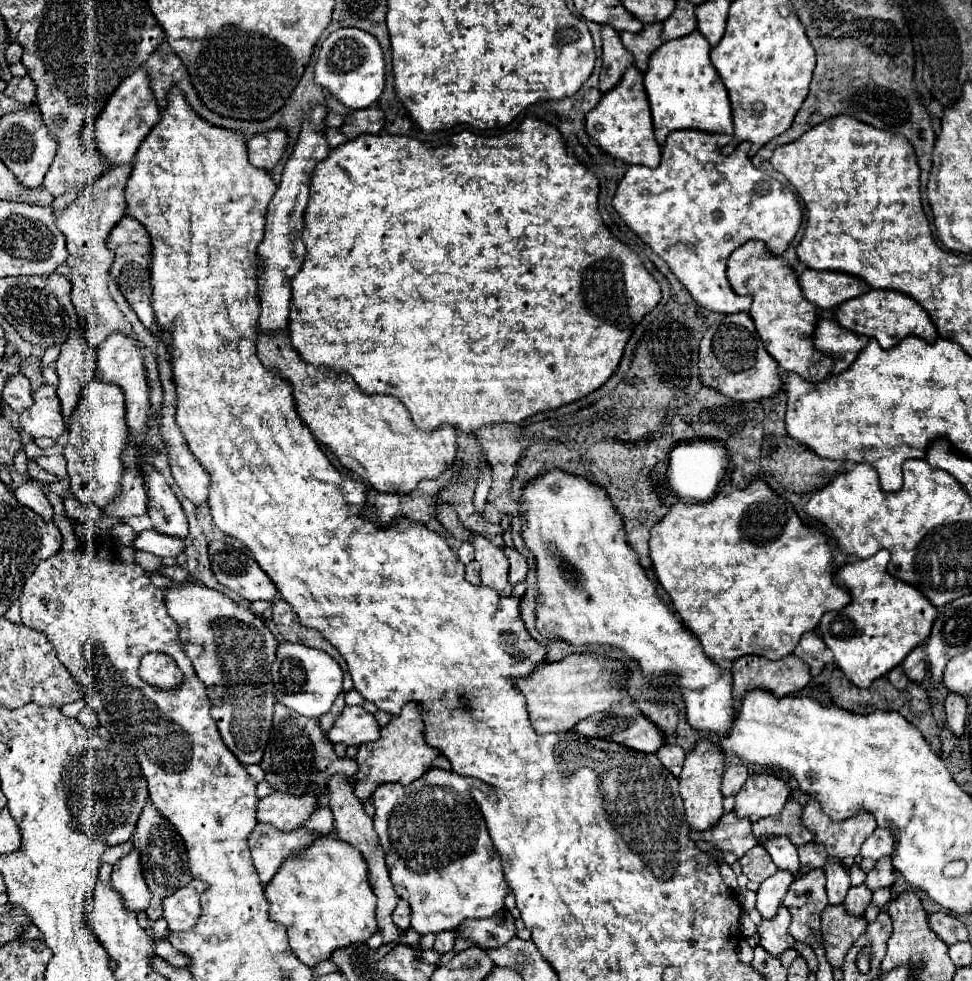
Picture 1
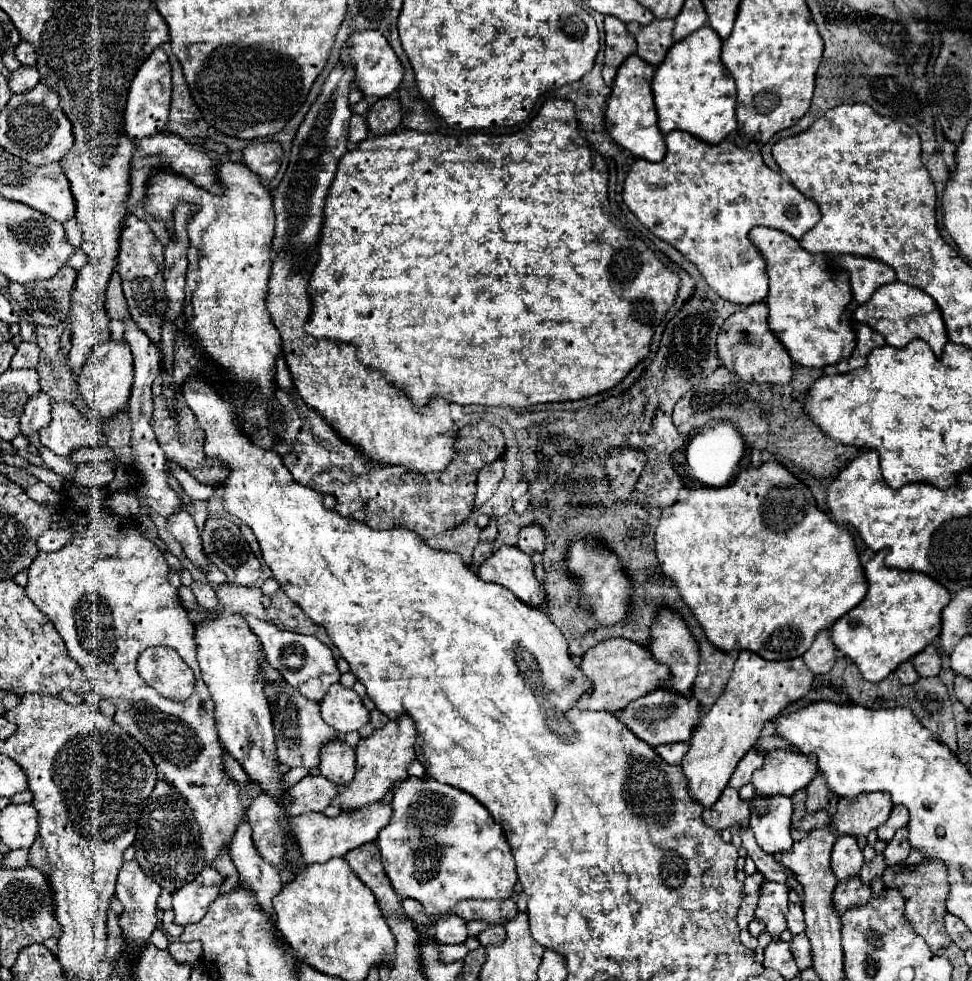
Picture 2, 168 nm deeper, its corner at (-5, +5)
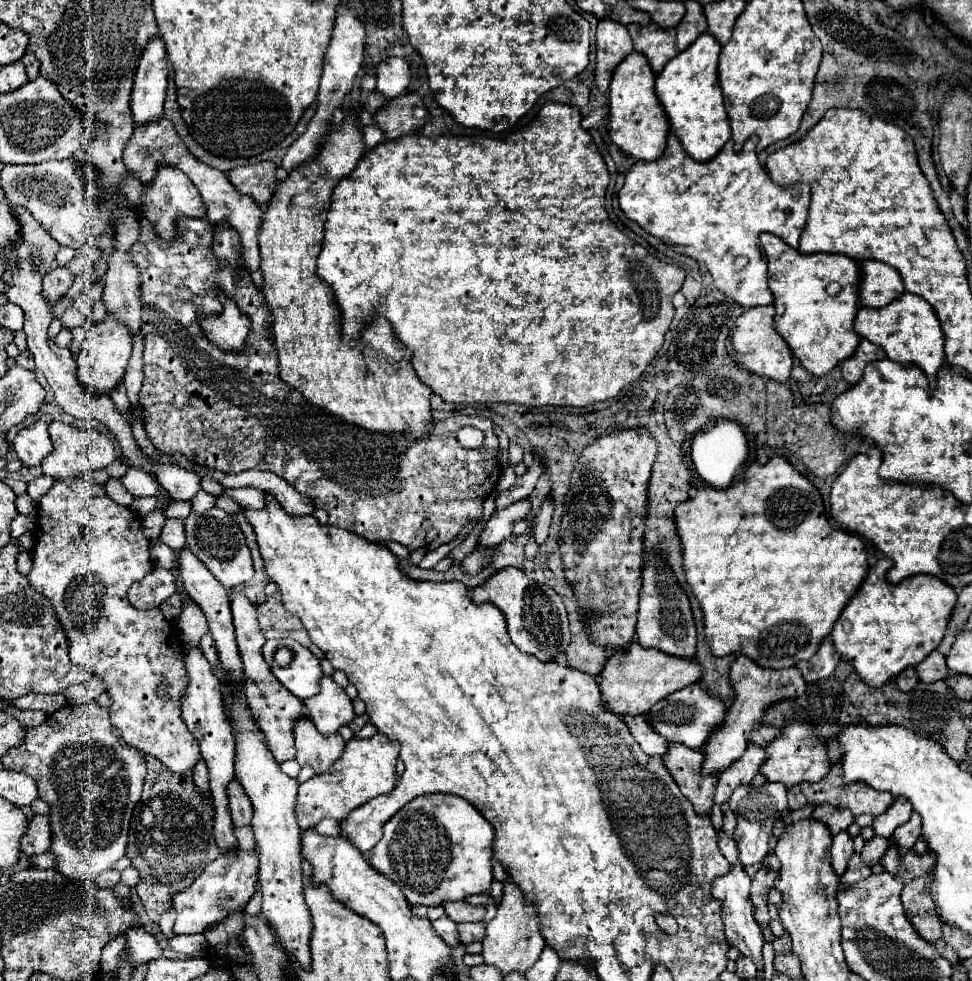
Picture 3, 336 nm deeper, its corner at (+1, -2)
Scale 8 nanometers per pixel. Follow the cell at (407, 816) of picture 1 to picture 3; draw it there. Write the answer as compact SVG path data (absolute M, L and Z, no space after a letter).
M426 794L408 802L384 824L384 836L372 848L370 864L400 886L410 906L440 906L450 900L466 900L472 894L488 894L494 882L494 838L496 830L464 798Z

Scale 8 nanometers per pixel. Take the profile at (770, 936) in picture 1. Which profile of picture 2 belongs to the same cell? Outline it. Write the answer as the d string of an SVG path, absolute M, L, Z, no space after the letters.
M764 881L756 907L756 917L766 923L766 931L772 937L778 937L786 929L784 919L786 907L788 907L788 885L776 881Z

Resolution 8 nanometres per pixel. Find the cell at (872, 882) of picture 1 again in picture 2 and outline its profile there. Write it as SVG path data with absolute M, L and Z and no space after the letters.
M902 827L902 831L898 831L898 835L894 835L894 839L886 845L884 857L888 865L896 865L896 863L904 863L908 853L910 853L910 843L908 843L908 829Z

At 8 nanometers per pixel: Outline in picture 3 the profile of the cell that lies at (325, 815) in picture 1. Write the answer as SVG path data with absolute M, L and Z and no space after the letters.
M324 818L324 820L320 820L314 828L316 828L320 834L324 834L324 836L332 836L332 834L338 832L338 822Z

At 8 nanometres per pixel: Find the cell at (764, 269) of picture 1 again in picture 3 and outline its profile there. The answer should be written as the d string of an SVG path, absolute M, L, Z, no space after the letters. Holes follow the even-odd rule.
M760 234L768 260L768 284L774 294L774 328L786 340L792 356L814 376L828 374L836 364L850 358L860 342L852 328L858 312L856 262L836 254L800 254L774 234ZM836 284L840 292L830 296L826 288Z

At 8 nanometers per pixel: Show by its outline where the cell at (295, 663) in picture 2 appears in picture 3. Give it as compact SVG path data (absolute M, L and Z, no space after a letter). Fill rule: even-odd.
M288 638L266 640L266 644L262 646L262 656L270 666L272 674L278 678L278 682L300 700L306 700L316 692L320 692L320 678L324 676L320 668L320 660L302 644ZM282 646L292 652L292 660L288 666L278 666L274 658L276 650Z

